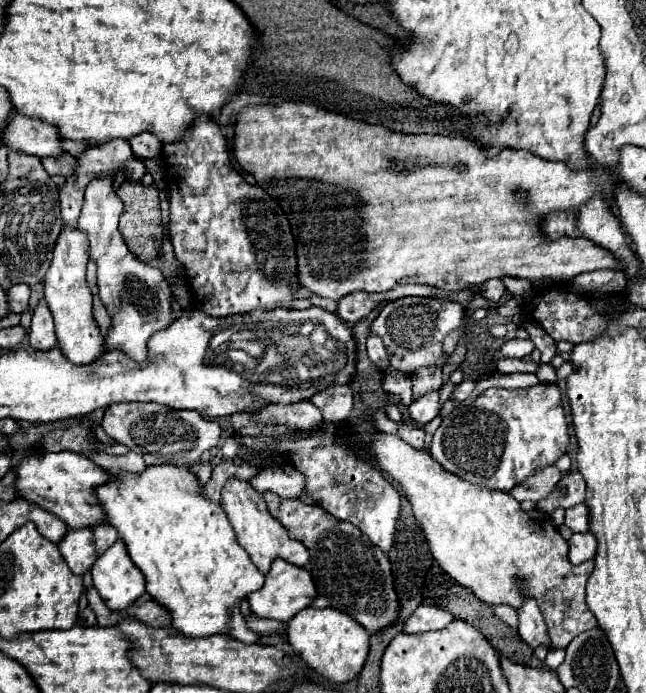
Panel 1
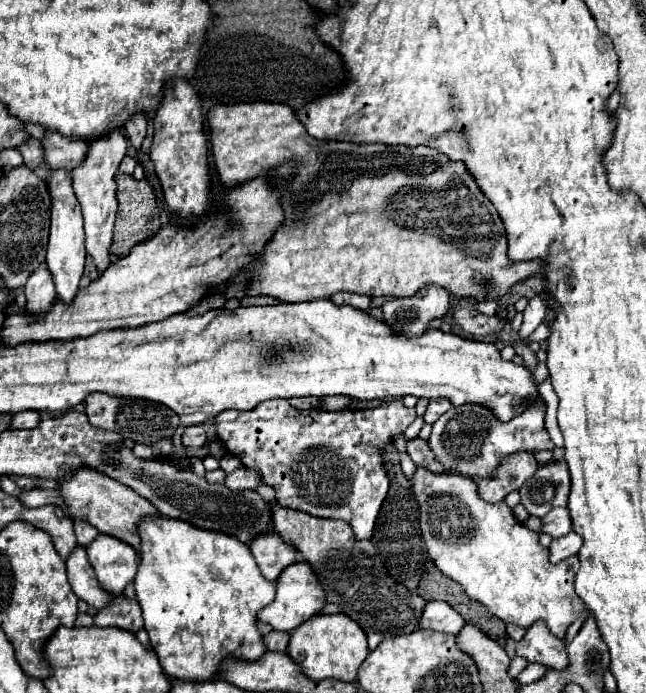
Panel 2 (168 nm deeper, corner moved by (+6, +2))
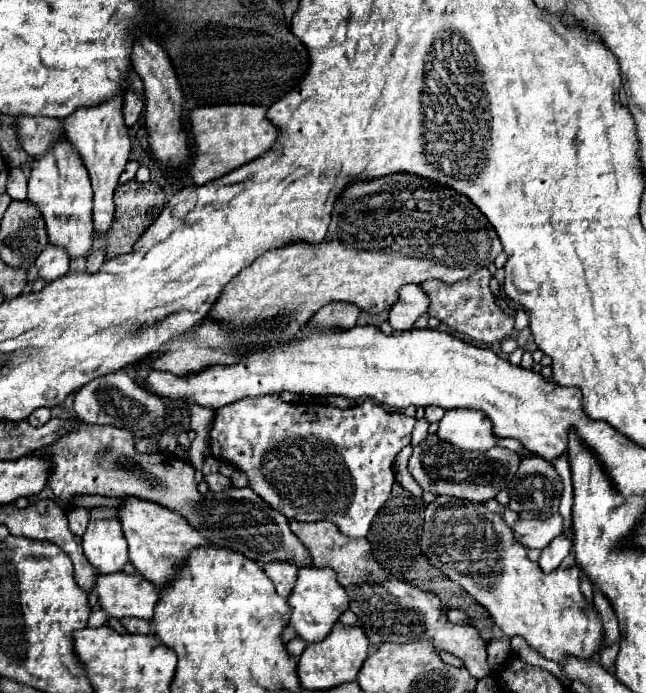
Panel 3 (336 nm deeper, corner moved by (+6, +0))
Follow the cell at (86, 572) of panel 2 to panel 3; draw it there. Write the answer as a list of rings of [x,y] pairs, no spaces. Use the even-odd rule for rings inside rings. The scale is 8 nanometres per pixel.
[[[114,573],[108,579],[96,575],[94,589],[98,603],[108,617],[140,617],[152,619],[154,605],[158,601],[158,589],[146,581],[142,575]]]

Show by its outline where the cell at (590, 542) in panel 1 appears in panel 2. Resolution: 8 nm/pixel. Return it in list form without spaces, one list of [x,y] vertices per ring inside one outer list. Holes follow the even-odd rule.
[[[570,531],[564,537],[554,539],[550,549],[548,549],[550,551],[550,563],[558,563],[558,561],[562,561],[562,559],[566,559],[570,555],[576,555],[578,547],[582,547],[582,539],[574,531]]]

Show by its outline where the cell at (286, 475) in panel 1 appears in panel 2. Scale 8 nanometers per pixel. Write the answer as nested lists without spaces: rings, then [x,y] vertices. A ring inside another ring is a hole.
[[[240,467],[226,475],[224,485],[232,491],[244,491],[244,489],[256,489],[256,485],[262,483],[262,477],[256,471],[250,471],[246,467]]]

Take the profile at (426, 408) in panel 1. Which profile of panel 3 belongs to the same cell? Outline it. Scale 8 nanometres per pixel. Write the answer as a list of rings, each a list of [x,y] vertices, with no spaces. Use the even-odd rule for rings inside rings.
[[[280,395],[256,397],[216,411],[210,451],[220,461],[234,463],[250,479],[250,487],[274,509],[296,521],[332,521],[348,537],[366,537],[370,523],[394,485],[394,457],[410,443],[416,417],[386,411],[370,399],[348,409],[318,403],[290,405]]]

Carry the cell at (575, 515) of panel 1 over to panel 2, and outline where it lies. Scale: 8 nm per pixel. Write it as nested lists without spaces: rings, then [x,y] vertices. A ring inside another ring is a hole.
[[[554,507],[550,513],[542,517],[542,533],[550,537],[562,537],[572,531],[572,521],[568,515],[568,507]]]

